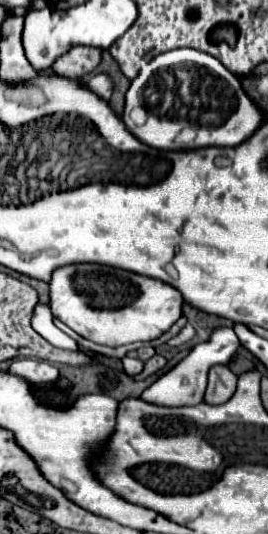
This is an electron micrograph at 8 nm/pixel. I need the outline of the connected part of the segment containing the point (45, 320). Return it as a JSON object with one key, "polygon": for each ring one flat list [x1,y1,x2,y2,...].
{"polygon":[[39,304,35,308,33,314,33,328,35,332,39,332,47,342,51,342,57,348,65,348,65,350,79,350,77,342,73,338,69,338,65,332,61,332,55,324,53,324,53,314,49,310,49,306]]}

